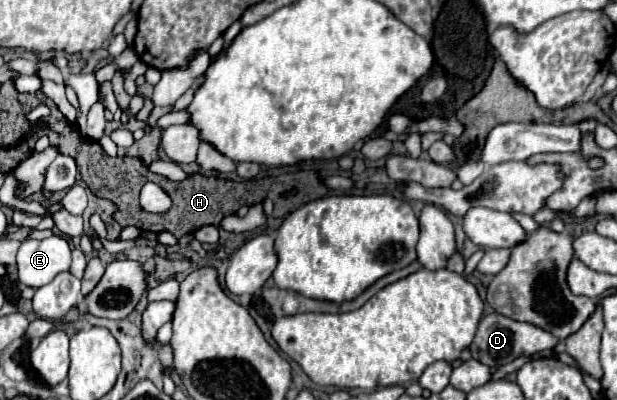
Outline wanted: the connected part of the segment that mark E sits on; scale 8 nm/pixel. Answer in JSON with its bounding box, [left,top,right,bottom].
[18,236,70,288]

